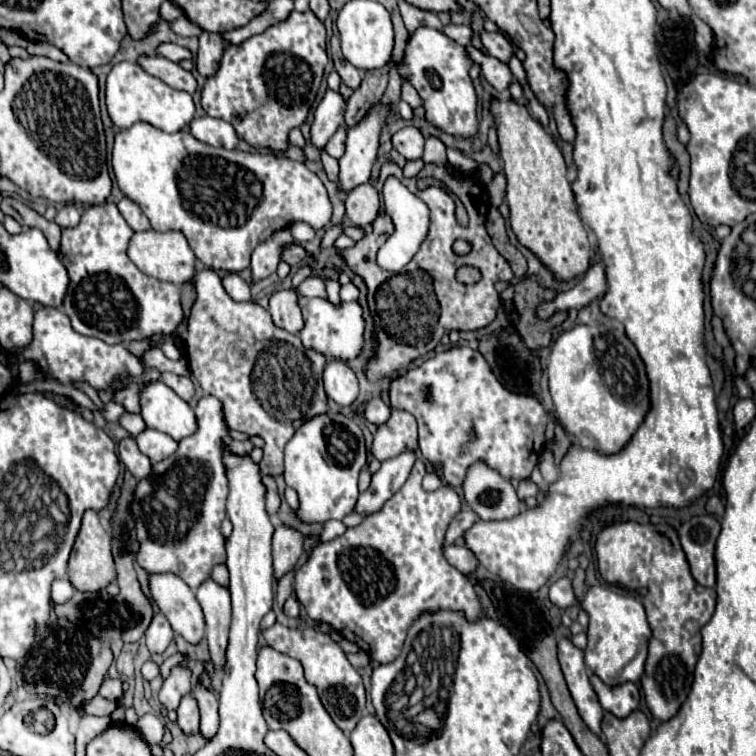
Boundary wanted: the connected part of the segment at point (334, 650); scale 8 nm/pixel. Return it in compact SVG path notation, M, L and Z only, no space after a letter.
M275 623L271 629L263 631L263 637L269 647L287 653L303 663L305 679L317 687L321 703L331 715L331 719L337 723L337 727L345 735L349 735L365 713L365 687L361 675L347 661L339 643L335 643L329 633L321 633L319 629L291 629L283 627L281 623Z

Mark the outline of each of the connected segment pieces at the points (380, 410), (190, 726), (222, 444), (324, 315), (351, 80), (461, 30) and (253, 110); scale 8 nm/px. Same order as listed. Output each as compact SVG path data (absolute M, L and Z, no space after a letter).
M373 399L365 405L365 419L373 425L383 425L389 419L391 407L383 399Z
M187 693L181 699L181 705L177 709L177 723L183 729L183 733L199 733L200 712L197 699L193 697L193 693Z
M203 397L199 399L195 407L197 415L197 433L191 437L185 437L179 441L179 449L153 465L153 473L139 481L135 489L135 499L133 499L133 517L137 521L137 539L139 539L139 551L137 551L137 563L147 571L147 573L173 573L181 577L189 587L197 589L209 575L211 569L217 563L225 563L225 537L221 535L221 521L225 519L225 501L227 501L227 475L225 475L225 463L223 457L225 453L233 453L239 457L251 455L253 447L263 447L265 443L261 437L251 435L247 441L235 441L229 435L229 427L223 417L223 407L217 397Z
M299 297L299 305L303 311L303 319L305 319L305 327L301 329L299 337L305 343L305 347L315 349L329 359L343 359L343 361L355 359L361 353L365 321L363 321L363 309L357 301L353 301L349 305L341 303L341 307L335 307L327 299Z
M333 35L330 39L330 50L333 63L335 63L335 69L337 69L337 73L341 75L341 81L343 81L347 87L357 89L357 85L361 85L361 71L359 71L357 67L353 67L351 63L345 61L337 37L338 36Z
M447 25L445 29L443 29L443 33L447 35L447 37L451 37L453 41L457 41L459 45L463 45L463 47L467 47L467 45L471 45L471 39L473 39L473 29L471 27L467 27L467 25Z
M293 11L287 21L267 29L261 35L249 37L241 45L229 45L223 53L219 71L207 79L201 89L201 105L207 115L229 121L241 139L253 147L269 147L273 151L283 151L287 147L287 135L293 127L299 127L315 101L317 89L323 79L323 69L327 65L325 53L325 27L311 13Z

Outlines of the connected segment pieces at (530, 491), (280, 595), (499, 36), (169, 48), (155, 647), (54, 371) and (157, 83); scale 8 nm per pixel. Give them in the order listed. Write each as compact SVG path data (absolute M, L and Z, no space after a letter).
M523 479L523 481L519 481L519 487L517 487L517 495L519 495L519 499L525 499L525 497L533 497L533 495L537 495L537 485L531 481L531 479Z
M289 573L289 575L285 575L281 581L279 581L279 585L277 585L277 591L275 593L275 601L279 608L283 608L283 603L285 603L285 599L291 595L291 583L293 583L293 573Z
M483 31L481 33L481 41L487 49L487 53L503 63L509 63L509 59L513 57L513 47L509 43L509 39L505 39L503 33L487 33Z
M163 43L159 45L159 53L165 55L167 59L179 63L179 61L185 61L185 59L191 59L191 51L185 49L185 47L179 47L179 45L173 45L173 43Z
M157 613L145 633L145 641L147 641L147 649L151 653L163 653L167 649L167 645L173 641L173 629L169 625L169 621Z
M41 307L35 313L33 341L19 355L19 359L35 359L49 379L55 379L59 383L87 381L97 391L107 389L115 381L115 377L119 379L127 375L141 377L143 373L141 359L131 355L123 345L107 345L101 339L79 335L77 331L73 331L69 317L61 309L49 309L49 307Z
M129 61L113 65L111 73L107 75L105 99L107 99L109 117L119 129L127 129L137 121L145 121L165 133L175 133L181 131L185 125L189 125L195 115L193 97L189 93L171 89L161 79L147 73L139 63Z

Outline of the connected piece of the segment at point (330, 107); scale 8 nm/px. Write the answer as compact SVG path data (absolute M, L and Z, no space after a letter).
M327 91L323 101L317 105L311 123L311 143L323 151L333 133L343 125L345 101L339 93Z

